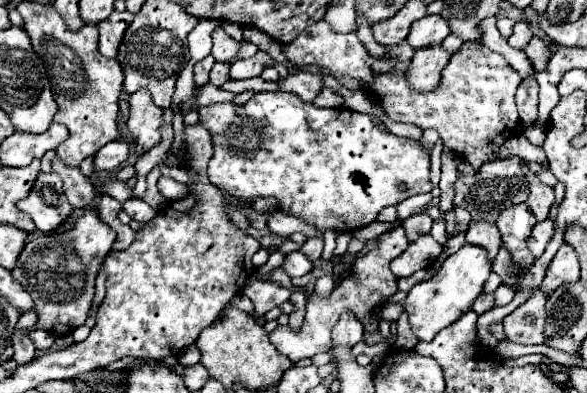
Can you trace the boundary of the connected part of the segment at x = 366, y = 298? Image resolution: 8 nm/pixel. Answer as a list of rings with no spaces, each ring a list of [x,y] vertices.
[[[395,227],[389,233],[385,233],[377,245],[377,249],[369,251],[367,255],[359,257],[353,265],[351,275],[347,275],[345,279],[341,279],[335,289],[331,291],[331,295],[321,297],[317,293],[313,293],[307,299],[307,313],[305,313],[305,321],[303,325],[295,331],[289,325],[277,325],[277,329],[269,335],[271,343],[277,347],[277,351],[285,357],[291,359],[291,363],[297,363],[305,357],[315,357],[317,353],[325,353],[333,349],[333,339],[331,339],[331,329],[337,325],[341,313],[351,311],[359,321],[363,321],[363,317],[375,313],[395,291],[397,291],[397,277],[391,273],[389,263],[399,257],[405,249],[407,249],[409,241],[405,237],[403,227]]]

